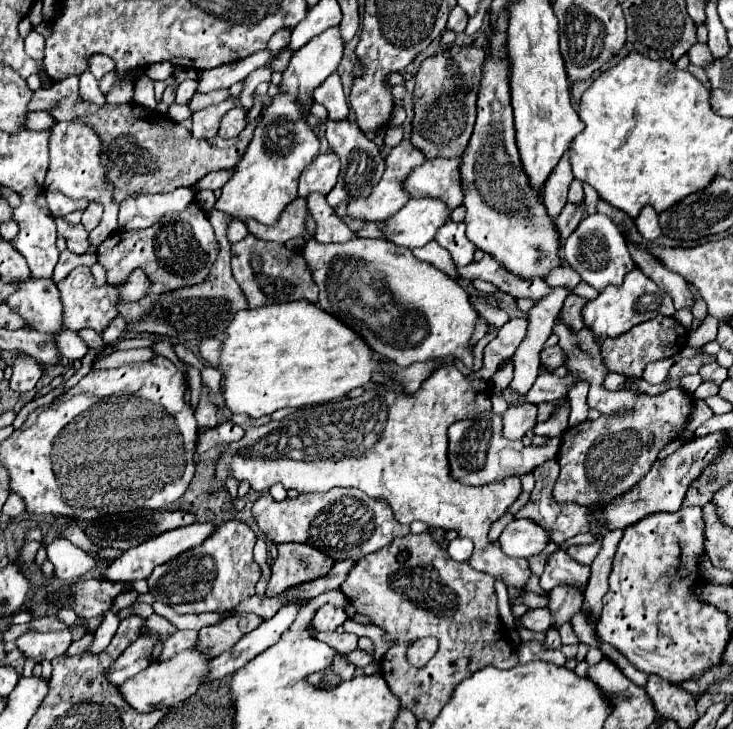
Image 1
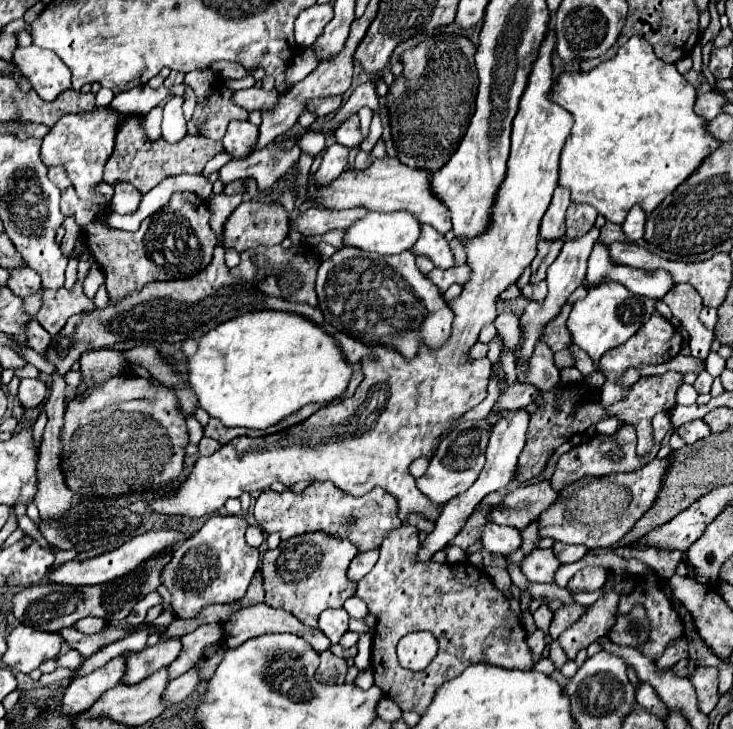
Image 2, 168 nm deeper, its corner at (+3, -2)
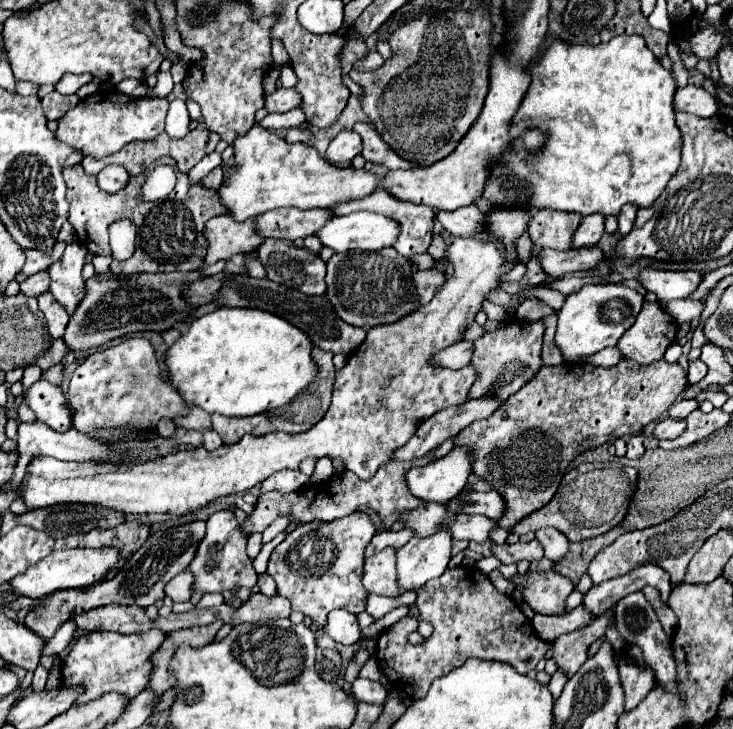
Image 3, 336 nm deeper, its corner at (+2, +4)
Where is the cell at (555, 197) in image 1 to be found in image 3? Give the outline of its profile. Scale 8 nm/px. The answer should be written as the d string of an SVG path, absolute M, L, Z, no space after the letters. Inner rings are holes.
M537 212L527 226L531 242L539 248L569 250L573 248L573 234L581 224L581 216L571 212Z

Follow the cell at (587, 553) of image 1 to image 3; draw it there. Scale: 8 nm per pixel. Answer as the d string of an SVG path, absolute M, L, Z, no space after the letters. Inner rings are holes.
M541 528L535 532L537 542L543 546L545 558L557 562L561 560L561 556L565 556L567 548L569 548L569 540L565 540L565 536L561 532L557 532L555 528Z

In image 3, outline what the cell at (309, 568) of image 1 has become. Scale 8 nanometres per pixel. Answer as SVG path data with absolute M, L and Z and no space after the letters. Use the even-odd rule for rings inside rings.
M349 514L333 522L305 522L273 550L267 574L277 582L279 594L291 602L293 610L303 612L317 624L325 624L325 616L335 608L347 608L359 614L367 606L369 592L363 588L365 548L375 536L375 526L367 514Z

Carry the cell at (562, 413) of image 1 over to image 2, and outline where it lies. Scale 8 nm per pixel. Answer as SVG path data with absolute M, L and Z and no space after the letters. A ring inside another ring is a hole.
M538 342L536 350L532 354L532 360L528 360L526 372L522 372L518 366L518 382L528 382L540 388L542 392L550 392L558 388L558 368L554 364L554 352L548 344Z

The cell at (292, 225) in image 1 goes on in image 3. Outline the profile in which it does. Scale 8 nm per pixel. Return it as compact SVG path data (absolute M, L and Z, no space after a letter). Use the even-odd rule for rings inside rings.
M229 214L211 218L205 224L203 236L209 242L205 264L215 264L219 260L227 260L239 252L257 250L263 244L263 238L257 238L253 220L235 222Z

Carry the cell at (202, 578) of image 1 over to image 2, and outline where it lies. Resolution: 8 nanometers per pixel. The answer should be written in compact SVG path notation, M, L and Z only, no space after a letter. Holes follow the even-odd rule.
M212 516L208 522L172 552L172 560L162 568L160 580L172 594L170 606L178 618L196 618L204 606L232 604L244 598L258 572L260 554L248 548L244 532L248 522L240 516Z

